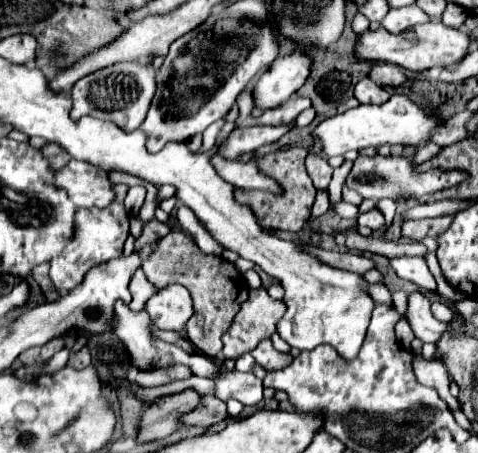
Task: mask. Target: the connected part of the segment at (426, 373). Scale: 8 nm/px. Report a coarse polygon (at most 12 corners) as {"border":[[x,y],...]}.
{"border":[[413,353],[413,369],[423,385],[435,387],[453,411],[461,401],[449,393],[443,363]]}

